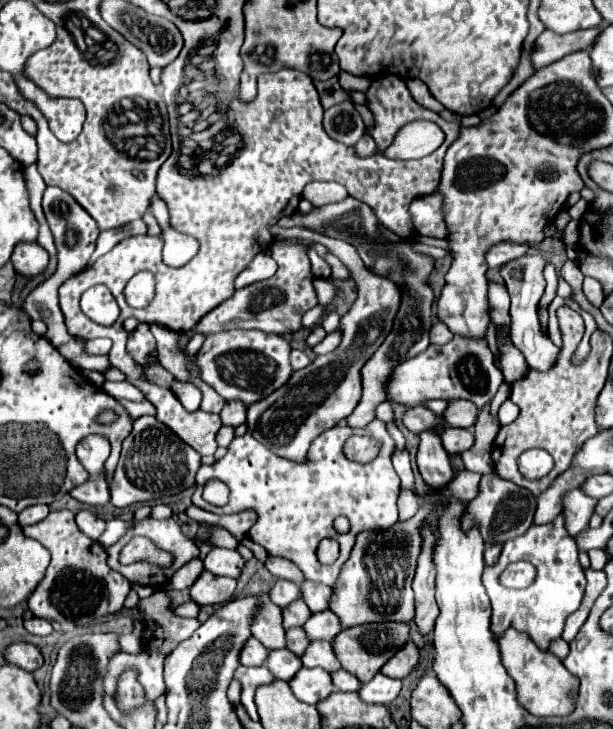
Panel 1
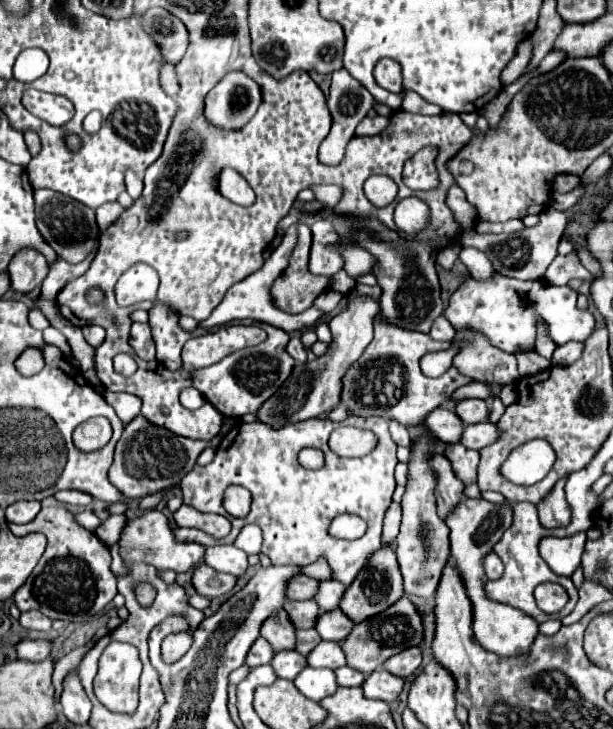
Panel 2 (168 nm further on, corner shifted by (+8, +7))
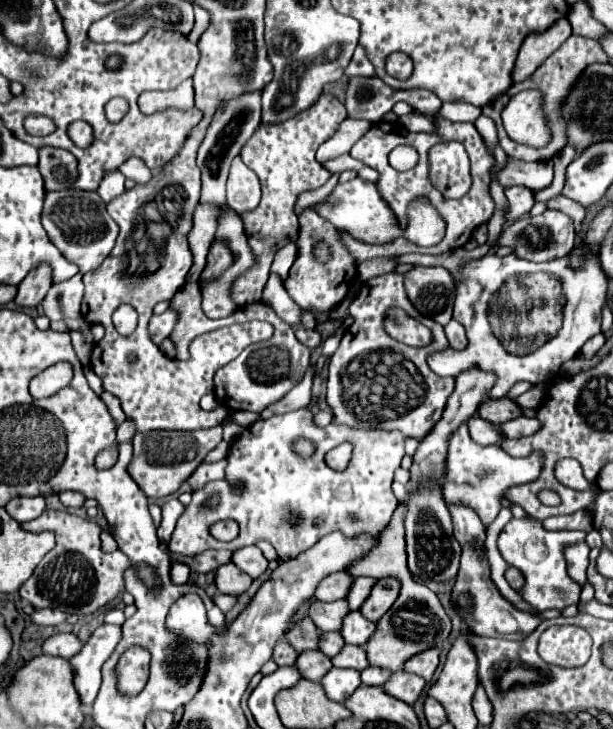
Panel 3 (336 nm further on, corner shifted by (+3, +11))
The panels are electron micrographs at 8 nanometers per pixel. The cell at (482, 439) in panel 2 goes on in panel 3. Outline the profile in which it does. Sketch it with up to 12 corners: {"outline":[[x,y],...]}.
{"outline":[[529,417],[501,425],[505,437],[525,437],[541,429],[541,421]]}

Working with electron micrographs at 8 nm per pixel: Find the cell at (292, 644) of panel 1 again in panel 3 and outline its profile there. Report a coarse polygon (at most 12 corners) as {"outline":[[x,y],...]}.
{"outline":[[339,631],[323,633],[319,651],[335,657],[345,641]]}

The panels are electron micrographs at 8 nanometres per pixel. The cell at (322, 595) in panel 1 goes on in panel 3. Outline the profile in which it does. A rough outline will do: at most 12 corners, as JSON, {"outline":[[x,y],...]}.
{"outline":[[357,577],[347,597],[351,611],[361,609],[377,579]]}

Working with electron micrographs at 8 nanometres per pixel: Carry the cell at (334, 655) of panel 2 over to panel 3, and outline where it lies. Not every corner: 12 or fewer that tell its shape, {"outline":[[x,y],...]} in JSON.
{"outline":[[345,645],[331,661],[335,667],[363,671],[369,667],[365,649]]}

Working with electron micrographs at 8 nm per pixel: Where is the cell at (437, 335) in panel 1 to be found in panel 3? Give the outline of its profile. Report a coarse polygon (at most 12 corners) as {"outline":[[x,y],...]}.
{"outline":[[451,319],[445,325],[451,349],[465,349],[465,329]]}

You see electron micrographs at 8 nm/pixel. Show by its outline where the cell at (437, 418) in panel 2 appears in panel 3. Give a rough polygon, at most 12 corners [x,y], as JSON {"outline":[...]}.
{"outline":[[481,417],[469,419],[469,431],[479,445],[505,441],[499,425]]}

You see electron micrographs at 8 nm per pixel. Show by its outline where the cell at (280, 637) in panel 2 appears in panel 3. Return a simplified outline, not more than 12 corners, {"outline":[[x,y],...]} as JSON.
{"outline":[[309,617],[287,631],[287,641],[301,653],[319,647],[321,633]]}

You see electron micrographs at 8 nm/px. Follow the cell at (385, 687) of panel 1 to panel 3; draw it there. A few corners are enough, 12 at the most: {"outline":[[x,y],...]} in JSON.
{"outline":[[405,671],[393,673],[385,691],[413,705],[427,681]]}

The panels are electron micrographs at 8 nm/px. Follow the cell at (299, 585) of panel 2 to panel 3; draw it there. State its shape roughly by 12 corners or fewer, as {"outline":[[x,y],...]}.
{"outline":[[333,573],[321,581],[315,597],[345,599],[353,585],[349,573]]}

